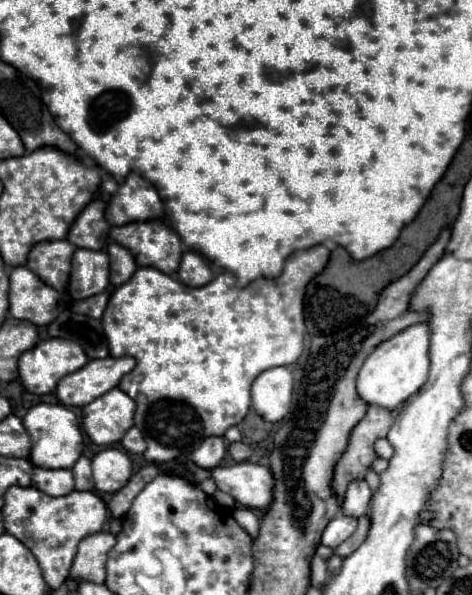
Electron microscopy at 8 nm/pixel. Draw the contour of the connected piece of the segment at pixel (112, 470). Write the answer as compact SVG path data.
M106 448L92 458L92 480L98 492L114 494L132 476L132 462L120 448Z

